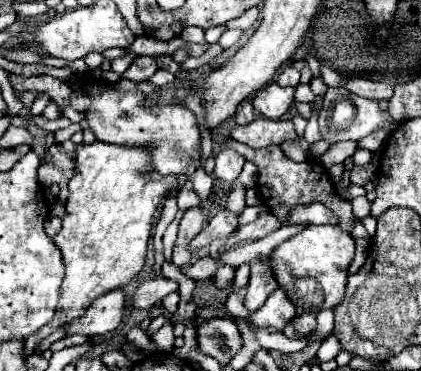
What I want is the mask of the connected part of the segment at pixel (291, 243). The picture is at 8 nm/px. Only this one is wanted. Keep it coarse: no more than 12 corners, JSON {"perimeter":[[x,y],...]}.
{"perimeter":[[309,225],[269,267],[297,313],[341,303],[353,237]]}

